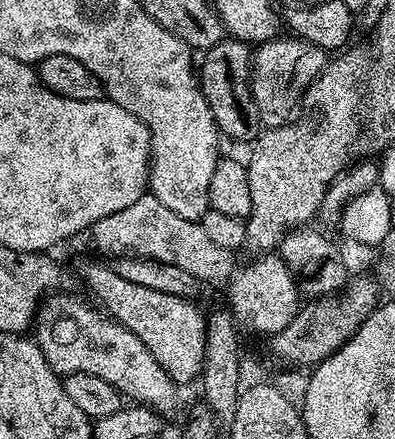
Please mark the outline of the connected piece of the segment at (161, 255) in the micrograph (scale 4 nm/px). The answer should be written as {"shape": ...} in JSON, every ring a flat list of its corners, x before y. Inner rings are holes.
{"shape":[[151,194,138,198,138,202,126,206,126,210,118,210,118,214,106,214,106,218,92,225,91,236,97,250,111,258,124,258,131,254,136,258,166,262,194,274,194,278,205,285,220,284,232,276,233,253,218,246,206,234,203,223,181,218]]}

